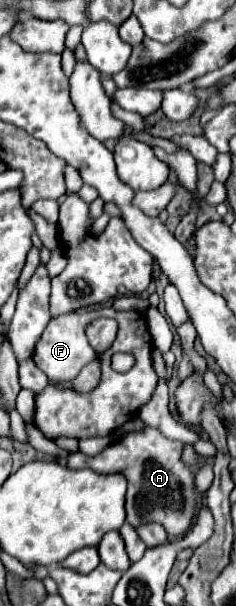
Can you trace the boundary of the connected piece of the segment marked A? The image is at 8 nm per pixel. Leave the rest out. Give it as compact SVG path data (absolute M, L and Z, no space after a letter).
M145 425L139 431L131 431L119 441L109 443L99 455L89 457L83 453L71 453L67 457L69 469L93 467L97 473L123 473L129 481L127 489L127 521L137 529L143 523L159 523L165 527L171 539L181 539L193 525L193 519L199 511L195 475L203 465L213 465L215 457L197 455L197 463L189 465L181 459L183 451L181 441L167 439L157 427Z

